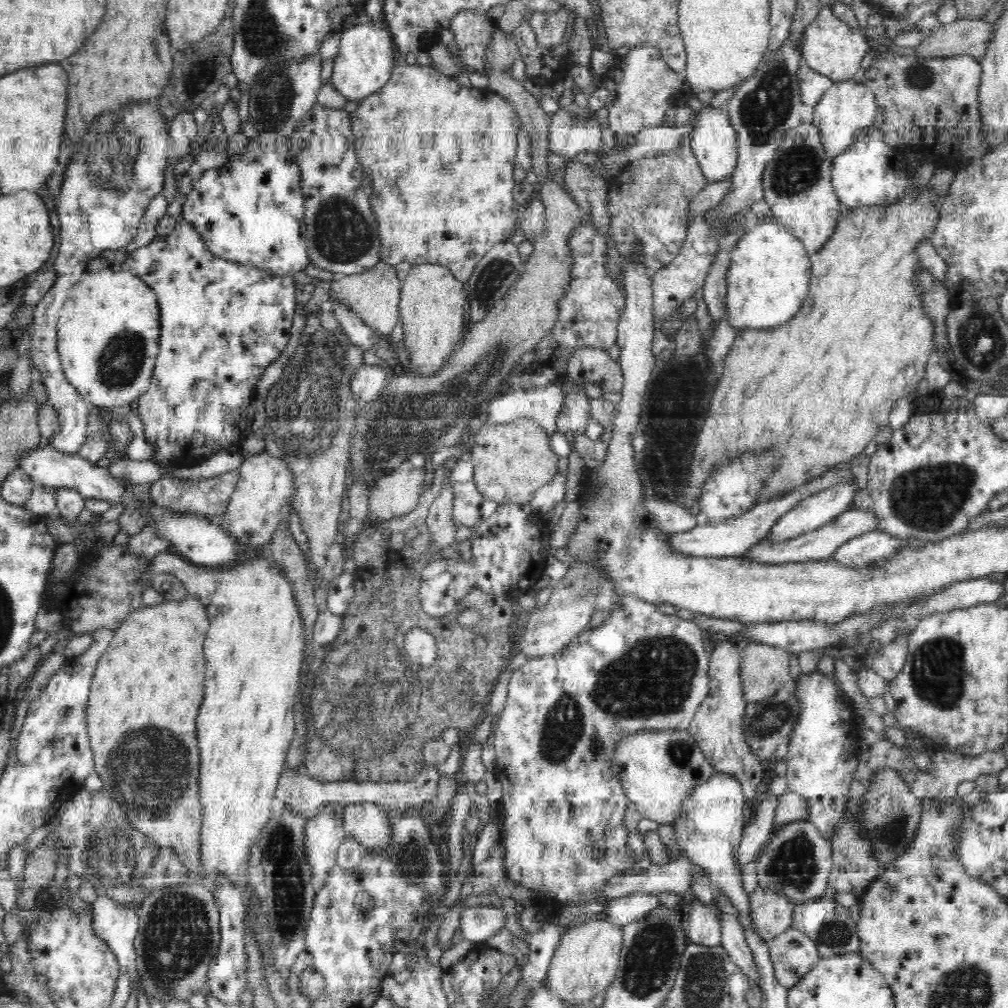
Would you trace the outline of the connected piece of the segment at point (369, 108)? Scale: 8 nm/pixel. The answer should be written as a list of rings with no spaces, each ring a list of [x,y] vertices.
[[[399,62],[392,69],[390,81],[376,92],[360,101],[357,111],[350,113],[350,130],[354,133],[354,151],[358,155],[358,162],[362,163],[362,174],[371,178],[368,187],[370,204],[377,220],[378,236],[381,242],[380,258],[386,264],[400,264],[409,262],[412,265],[436,264],[448,268],[462,283],[467,283],[480,259],[495,245],[508,240],[518,226],[518,216],[521,208],[515,201],[514,166],[516,166],[516,138],[521,122],[514,105],[500,94],[485,88],[464,88],[458,84],[453,76],[448,77],[434,70],[431,66],[410,65]]]

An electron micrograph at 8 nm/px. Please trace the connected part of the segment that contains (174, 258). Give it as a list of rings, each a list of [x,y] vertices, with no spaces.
[[[185,221],[179,222],[168,236],[156,238],[147,246],[133,250],[122,264],[122,270],[137,276],[155,292],[160,311],[159,350],[155,360],[153,377],[146,393],[143,393],[138,400],[138,414],[144,424],[144,439],[154,446],[154,455],[156,456],[154,456],[153,462],[158,465],[172,464],[176,468],[195,467],[206,463],[214,454],[228,451],[230,446],[243,444],[251,431],[251,426],[247,423],[247,415],[248,406],[254,401],[256,382],[264,374],[264,370],[282,356],[282,351],[290,340],[290,328],[292,328],[294,310],[296,310],[296,298],[294,298],[296,296],[296,283],[294,280],[290,276],[272,276],[261,268],[249,264],[236,266],[228,260],[220,260],[206,248],[204,240],[196,232],[194,225]]]

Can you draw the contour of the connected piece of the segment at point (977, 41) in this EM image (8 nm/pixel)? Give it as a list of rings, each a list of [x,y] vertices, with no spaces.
[[[957,19],[954,22],[943,23],[940,27],[934,29],[932,36],[928,35],[924,38],[918,46],[916,54],[918,54],[918,58],[930,59],[968,55],[981,62],[984,54],[986,54],[987,45],[990,44],[992,28],[994,28],[994,23],[984,21],[984,19]]]

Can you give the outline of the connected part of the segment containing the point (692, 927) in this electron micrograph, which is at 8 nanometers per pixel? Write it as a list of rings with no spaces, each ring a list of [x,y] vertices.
[[[695,899],[688,904],[684,925],[689,943],[708,947],[721,945],[722,926],[719,916],[715,910],[700,900]]]

